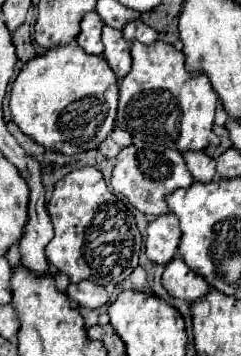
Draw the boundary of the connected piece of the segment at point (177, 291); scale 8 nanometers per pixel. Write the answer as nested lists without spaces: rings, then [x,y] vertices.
[[[175,256],[165,266],[163,286],[171,296],[183,298],[187,302],[195,302],[197,298],[203,298],[209,292],[209,284],[205,282],[205,278],[193,268],[189,268],[179,256]]]

